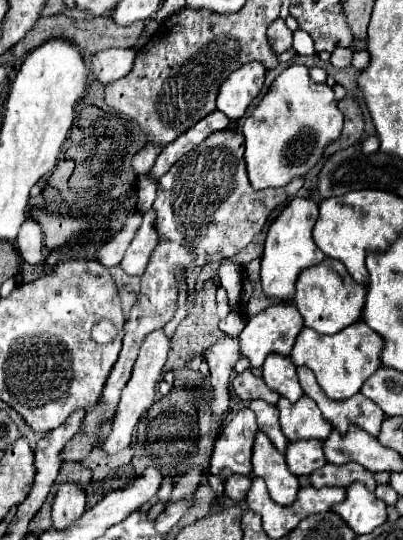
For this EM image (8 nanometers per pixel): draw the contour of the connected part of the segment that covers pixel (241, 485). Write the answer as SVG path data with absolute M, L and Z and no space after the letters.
M238 475L238 477L230 477L224 485L226 485L226 495L232 499L232 501L236 501L236 503L240 503L240 501L244 501L246 499L246 493L248 493L248 489L250 489L250 477L242 477L242 475Z

